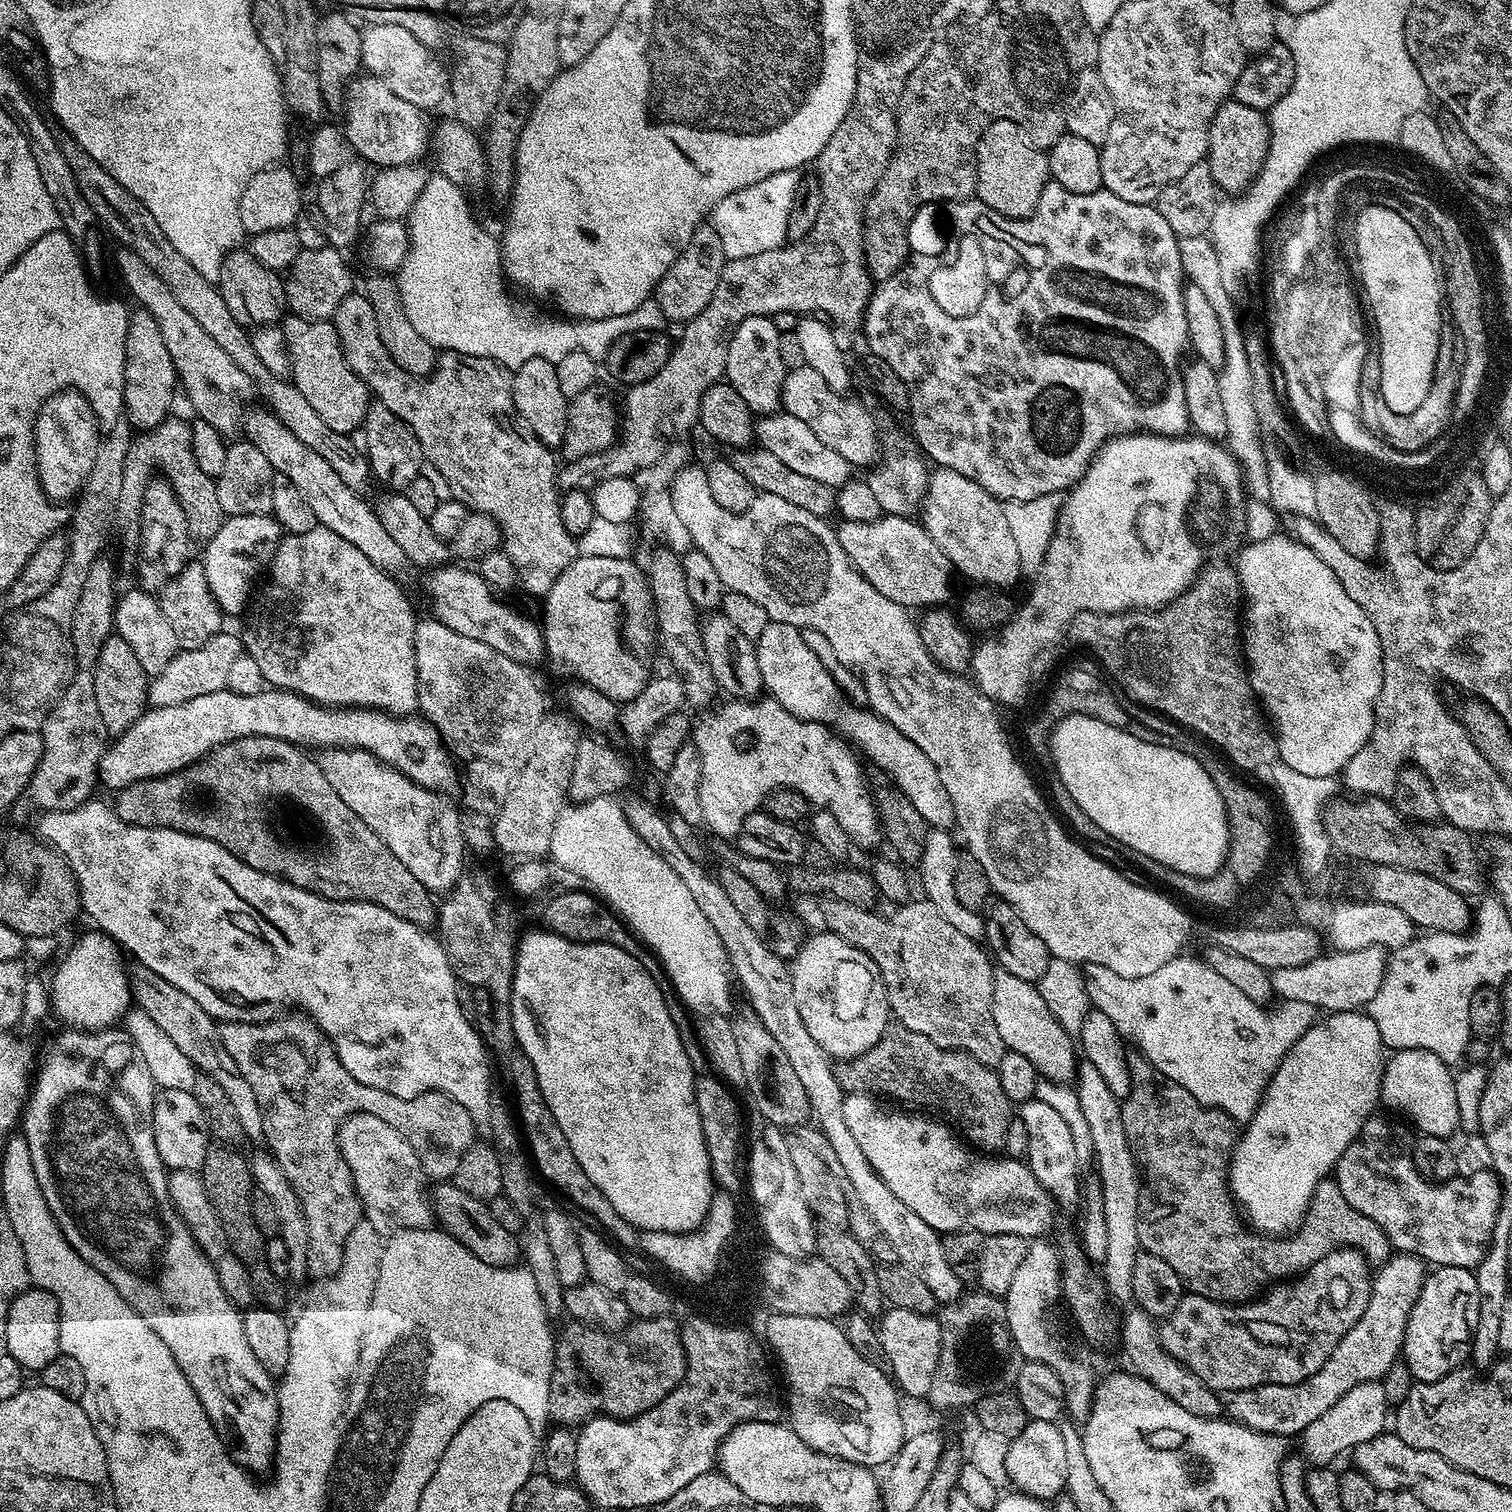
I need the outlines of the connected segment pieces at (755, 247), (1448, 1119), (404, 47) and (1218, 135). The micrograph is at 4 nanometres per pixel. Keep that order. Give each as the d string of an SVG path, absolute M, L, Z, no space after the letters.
M799 171L770 174L770 178L762 178L762 182L754 182L754 186L746 186L718 202L710 223L722 238L722 250L728 260L766 254L766 250L779 248L788 240L786 218L790 218L790 201L794 190L798 190L800 177Z
M1397 1049L1385 1063L1381 1073L1381 1101L1384 1106L1406 1116L1418 1129L1419 1133L1432 1137L1449 1139L1451 1133L1460 1126L1458 1104L1456 1104L1456 1092L1454 1076L1449 1065L1438 1058L1436 1054L1426 1050L1400 1050Z
M371 24L362 34L362 58L363 69L371 75L384 80L390 90L403 98L411 105L418 106L421 111L438 107L451 89L450 74L446 68L436 60L435 53L419 42L410 30L402 26L390 24Z
M1234 98L1225 100L1214 114L1208 131L1208 155L1206 157L1214 182L1221 193L1239 194L1248 191L1256 175L1266 162L1272 132L1268 128L1265 113L1250 106L1242 106Z

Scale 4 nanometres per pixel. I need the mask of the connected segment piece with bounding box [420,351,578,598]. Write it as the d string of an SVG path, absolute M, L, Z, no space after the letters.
M441 351L436 357L435 368L439 372L444 372L444 428L436 428L436 440L423 440L420 443L423 459L433 463L438 472L442 474L442 478L446 480L446 485L448 485L451 492L451 499L464 505L465 509L471 510L473 513L488 516L492 519L492 523L498 529L499 535L500 532L504 535L504 552L508 555L509 562L517 568L516 576L520 579L521 586L530 595L536 596L536 598L543 598L550 590L550 586L554 586L554 582L558 582L558 574L562 574L562 570L566 570L566 566L570 566L570 562L574 562L578 555L577 537L570 535L566 530L566 526L562 526L560 496L558 491L556 492L557 453L553 449L547 448L521 421L512 397L512 372L505 368L504 365L490 358L478 358L461 352Z

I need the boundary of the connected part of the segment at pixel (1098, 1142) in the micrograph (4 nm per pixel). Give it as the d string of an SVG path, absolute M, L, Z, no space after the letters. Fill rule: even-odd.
M1081 1059L1077 1063L1076 1096L1078 1108L1092 1140L1098 1164L1099 1188L1108 1230L1134 1230L1140 1213L1140 1172L1129 1148L1125 1126L1122 1123L1121 1101L1112 1094L1110 1086L1094 1063ZM1077 1083L1077 1084L1076 1084Z

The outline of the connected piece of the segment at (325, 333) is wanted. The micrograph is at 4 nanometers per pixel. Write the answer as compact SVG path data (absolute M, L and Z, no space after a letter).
M289 315L282 327L286 334L286 346L290 350L291 383L302 390L306 402L322 417L330 430L352 434L363 425L370 403L368 387L350 370L335 326L327 319L307 320L304 316Z

